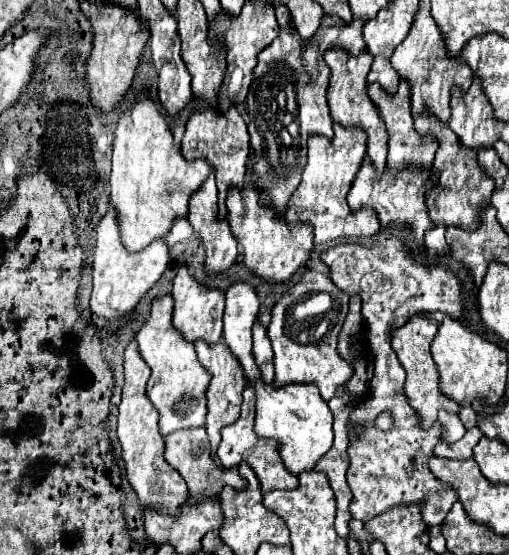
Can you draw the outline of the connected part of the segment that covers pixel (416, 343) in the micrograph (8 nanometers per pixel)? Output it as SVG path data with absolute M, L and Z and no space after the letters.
M413 317L407 325L399 327L391 335L391 345L401 361L401 365L407 371L407 381L405 381L405 395L409 397L409 405L421 415L421 425L429 427L437 419L437 411L445 409L451 413L459 411L457 401L445 397L439 387L439 373L435 367L435 361L431 357L431 341L439 331L439 321L429 319L429 317Z

